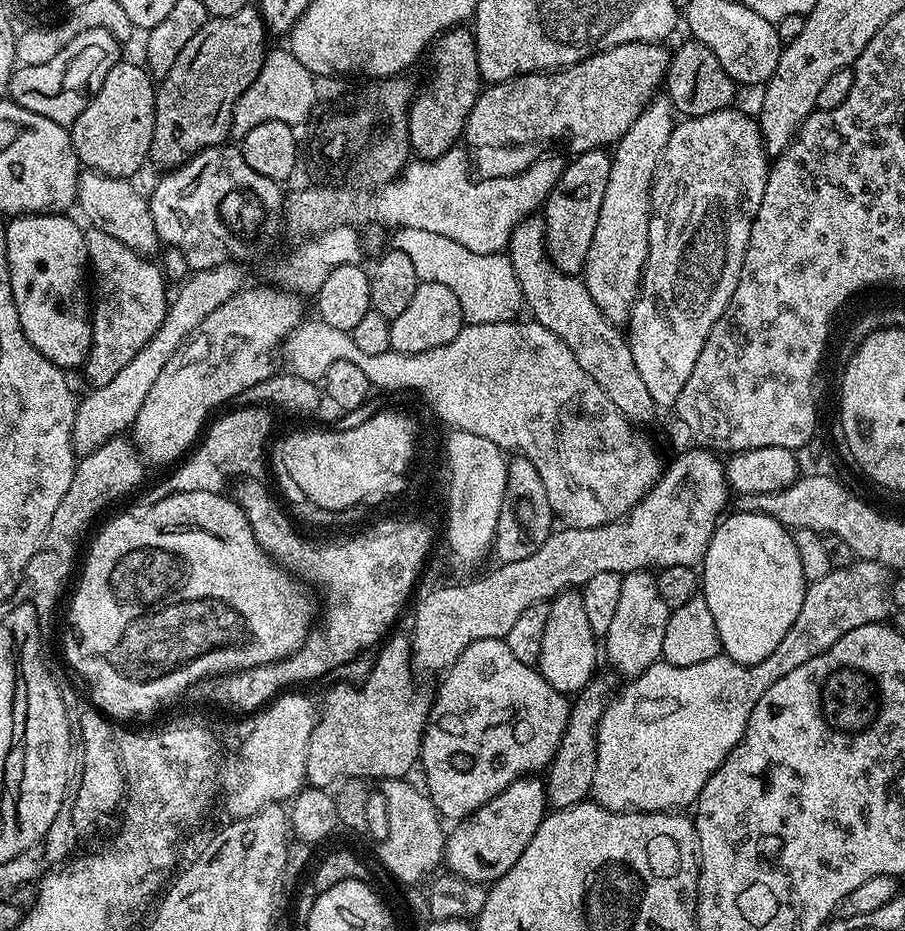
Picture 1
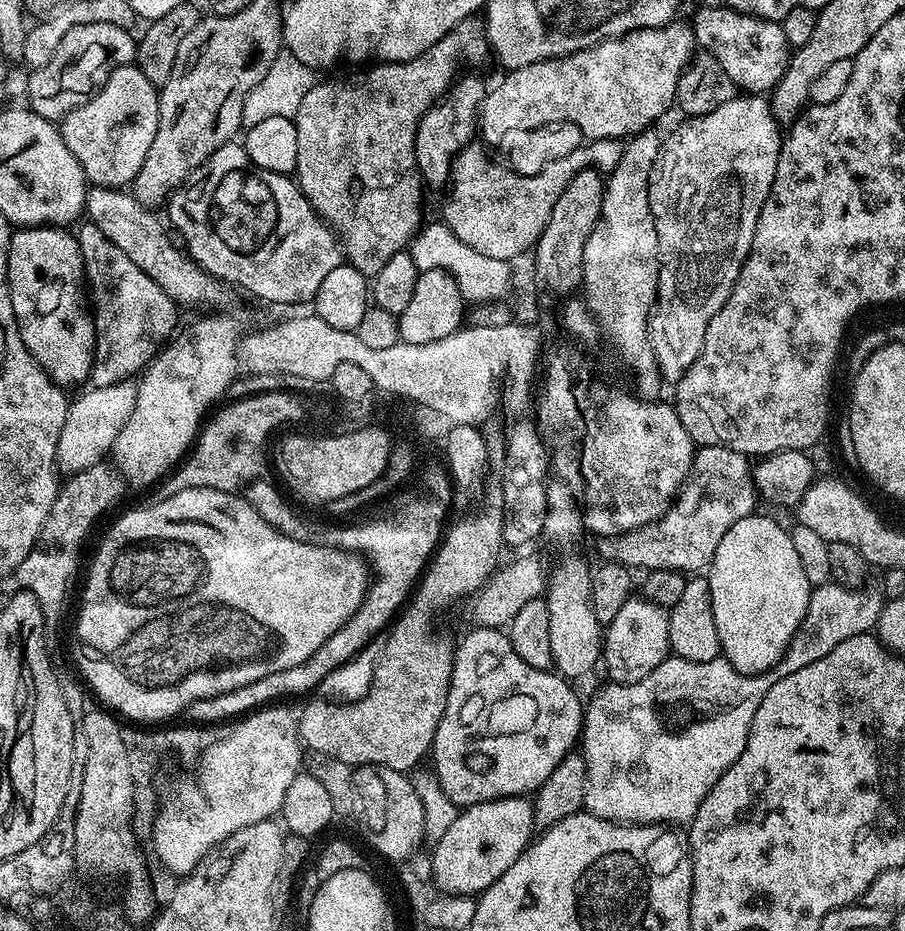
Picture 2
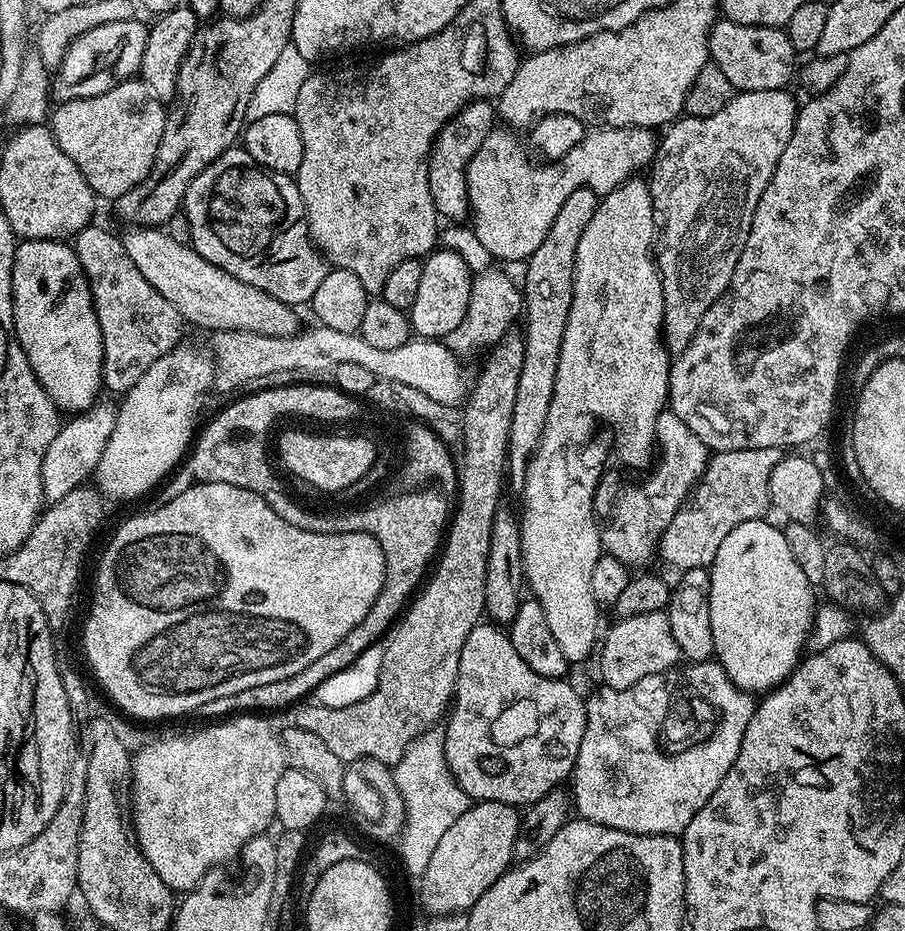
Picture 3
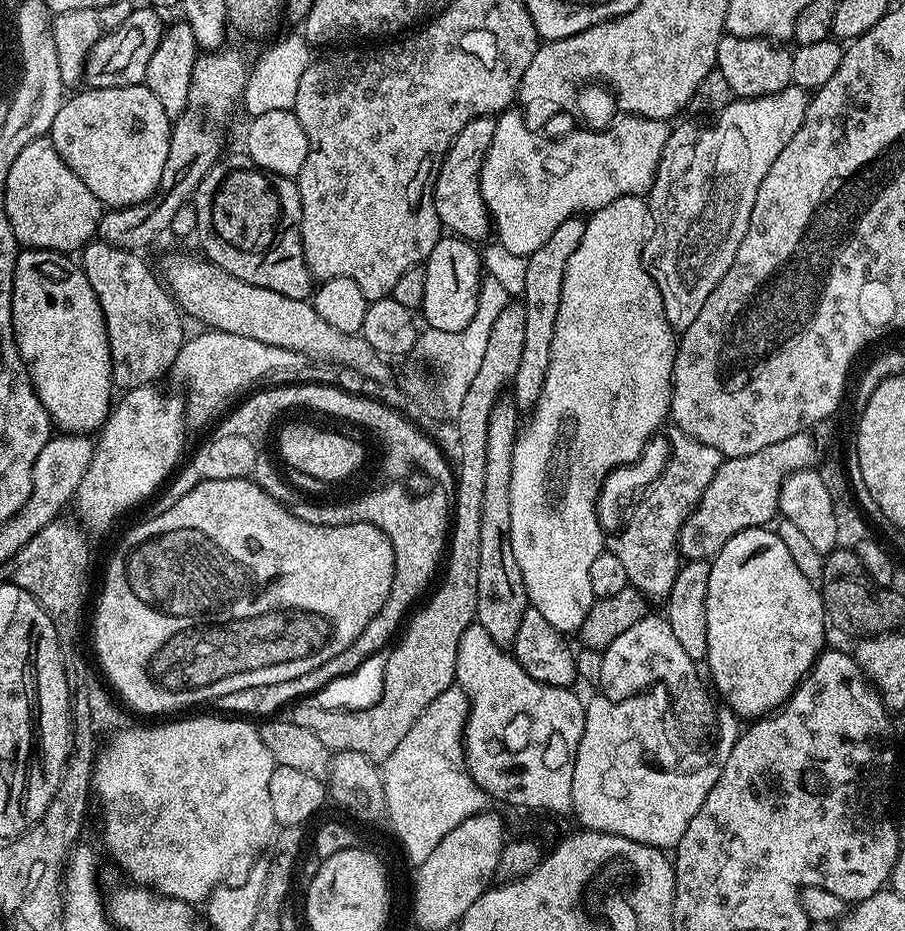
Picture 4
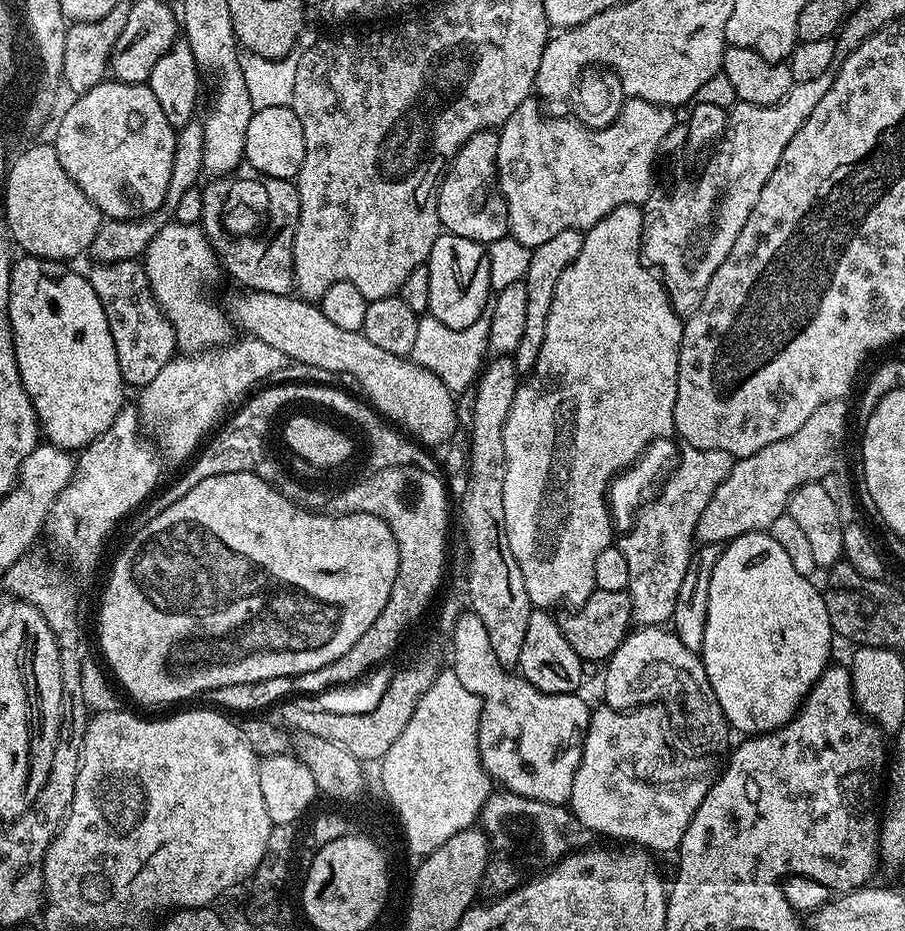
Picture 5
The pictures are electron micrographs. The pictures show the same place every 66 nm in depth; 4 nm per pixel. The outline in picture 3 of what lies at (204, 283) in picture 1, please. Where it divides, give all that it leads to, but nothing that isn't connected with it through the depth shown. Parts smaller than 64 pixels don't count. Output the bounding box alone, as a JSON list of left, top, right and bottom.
[42,402,117,501]

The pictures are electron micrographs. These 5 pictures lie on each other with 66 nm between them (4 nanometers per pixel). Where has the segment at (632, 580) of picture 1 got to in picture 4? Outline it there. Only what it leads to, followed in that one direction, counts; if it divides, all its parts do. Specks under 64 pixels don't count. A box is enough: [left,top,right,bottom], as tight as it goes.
[599,614,704,700]

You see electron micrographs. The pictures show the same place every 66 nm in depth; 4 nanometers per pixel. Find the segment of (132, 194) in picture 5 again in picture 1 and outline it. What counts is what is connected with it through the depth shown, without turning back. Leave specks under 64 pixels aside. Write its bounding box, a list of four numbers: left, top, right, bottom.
[70,64,157,178]

